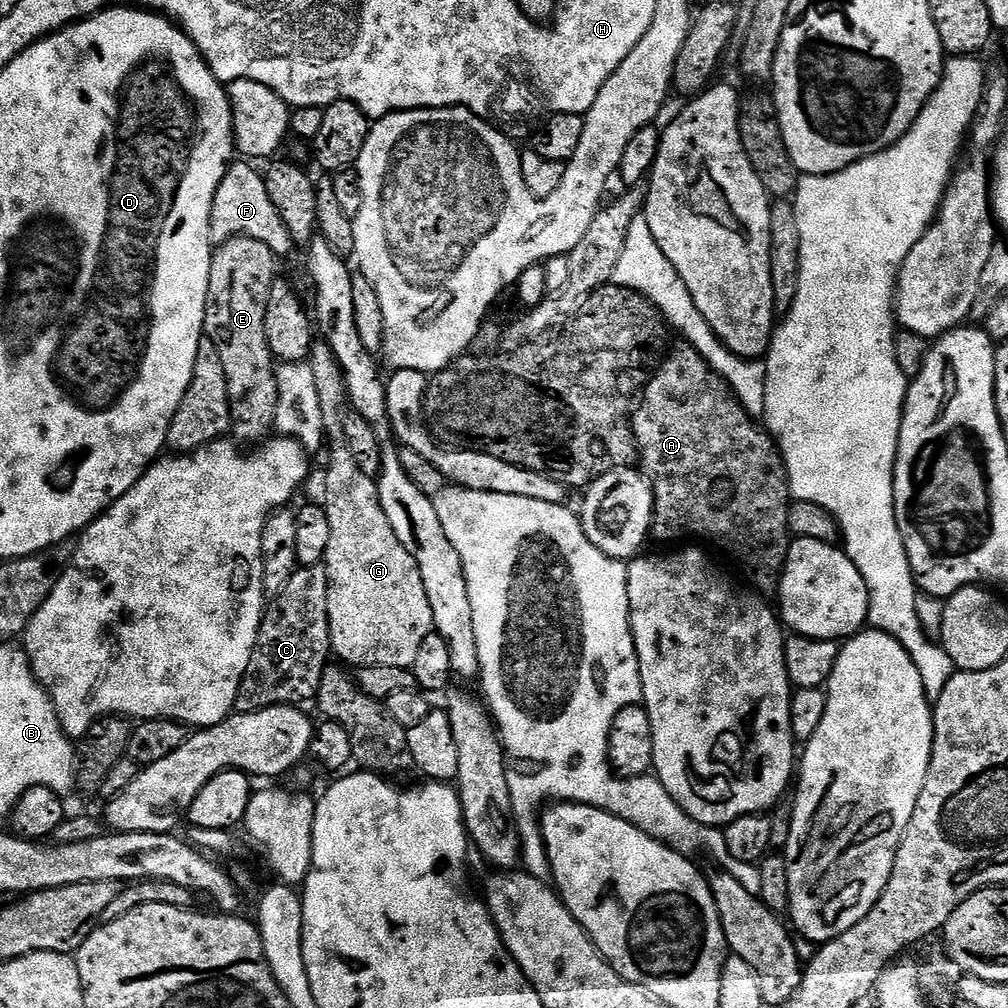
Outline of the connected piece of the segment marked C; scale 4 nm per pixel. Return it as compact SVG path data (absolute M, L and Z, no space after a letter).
M322 564L305 565L291 576L283 591L277 593L265 609L250 665L236 695L236 712L252 713L276 705L298 706L319 695L321 678L331 655L328 622L328 575Z

